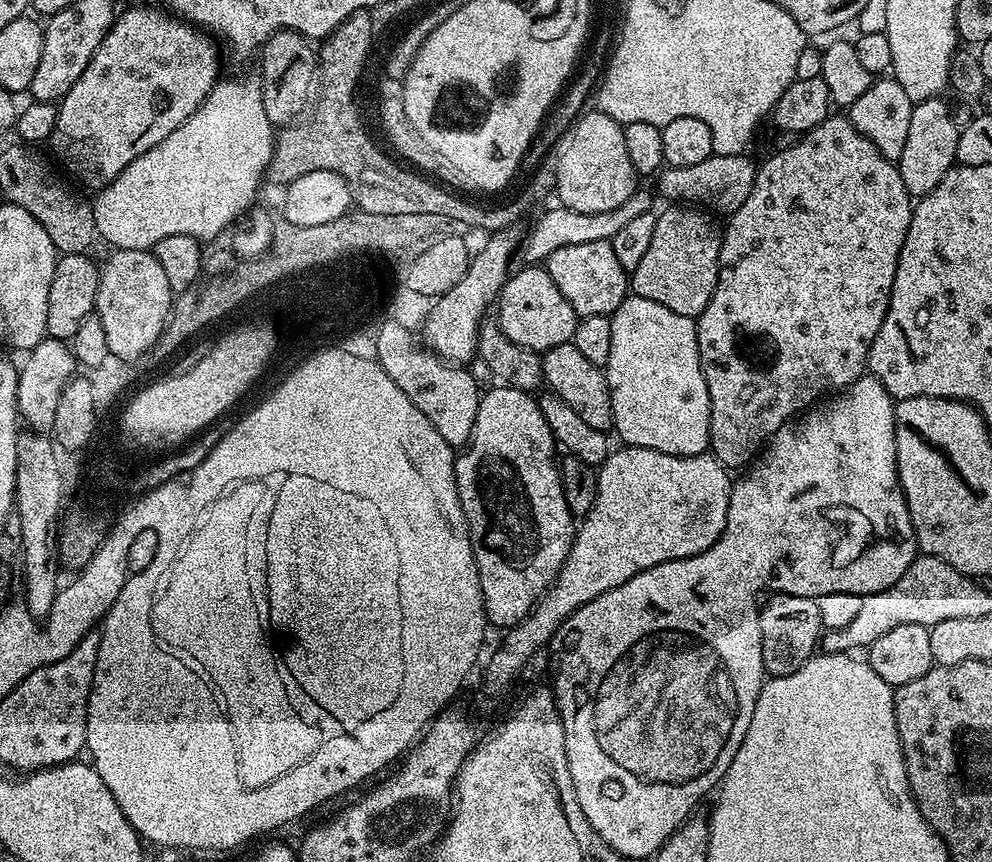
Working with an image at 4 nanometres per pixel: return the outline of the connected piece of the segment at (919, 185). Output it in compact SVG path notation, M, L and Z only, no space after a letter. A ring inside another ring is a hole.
M944 98L921 100L913 103L910 114L910 134L906 138L906 146L902 149L902 158L898 167L902 174L902 182L909 196L919 198L928 196L942 178L956 164L956 151L960 128L952 121L952 112Z

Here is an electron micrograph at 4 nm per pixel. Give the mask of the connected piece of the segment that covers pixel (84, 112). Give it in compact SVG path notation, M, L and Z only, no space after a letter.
M163 7L128 8L125 12L123 9L117 15L106 38L102 38L98 50L94 50L94 58L90 58L86 70L82 70L82 78L78 78L78 82L74 82L74 86L70 86L70 90L64 95L63 100L59 101L54 130L50 137L50 145L52 144L53 150L56 151L57 158L82 183L89 184L92 190L99 190L114 178L118 178L118 174L122 174L122 170L126 170L126 166L130 166L130 162L134 162L134 158L146 154L146 150L154 150L154 146L158 146L158 142L162 142L162 138L174 134L174 130L180 128L186 122L186 118L190 118L190 114L194 114L194 110L198 110L198 106L202 106L202 102L208 97L210 90L216 85L218 77L221 75L221 73L219 74L220 52L216 49L215 43L217 44L217 41L205 29L190 24L187 20L181 20L179 16Z

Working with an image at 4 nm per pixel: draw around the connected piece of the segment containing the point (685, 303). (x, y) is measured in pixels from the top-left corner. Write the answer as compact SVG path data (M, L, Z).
M668 206L656 217L654 235L642 262L630 273L630 288L633 293L642 298L650 298L650 302L658 302L658 306L666 306L666 310L674 310L674 314L697 317L710 302L716 289L720 273L720 238L721 225L711 220L713 217L707 211L696 206Z

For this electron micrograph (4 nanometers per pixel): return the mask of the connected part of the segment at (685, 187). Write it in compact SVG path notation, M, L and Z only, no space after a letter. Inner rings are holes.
M713 154L705 162L688 167L665 167L657 175L658 190L670 202L682 201L695 204L713 213L722 212L729 216L746 202L750 196L750 190L754 186L757 165L753 163L749 155L718 155Z

